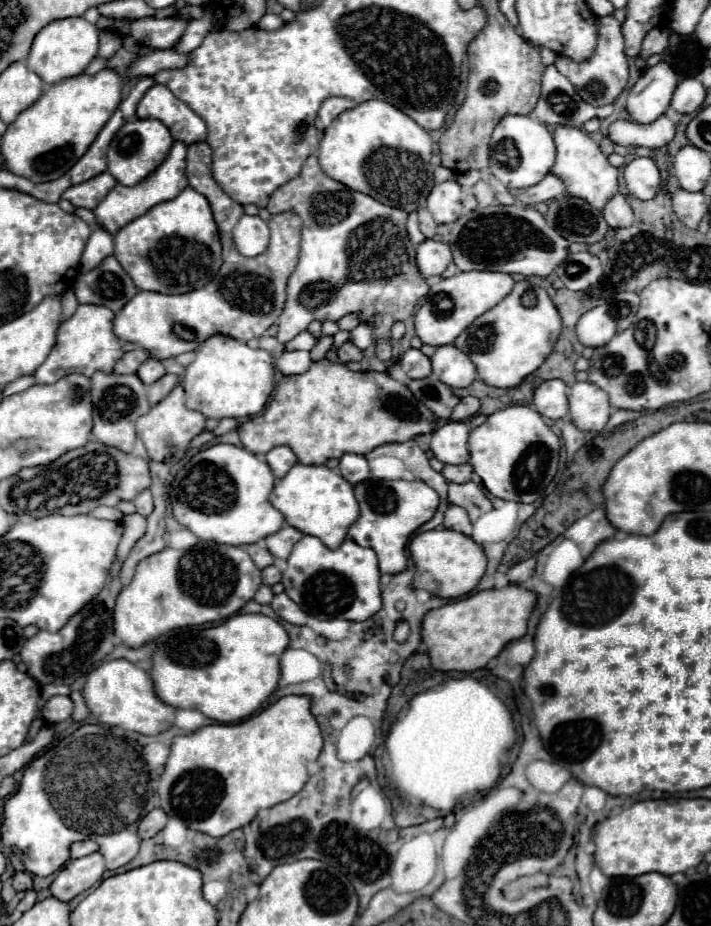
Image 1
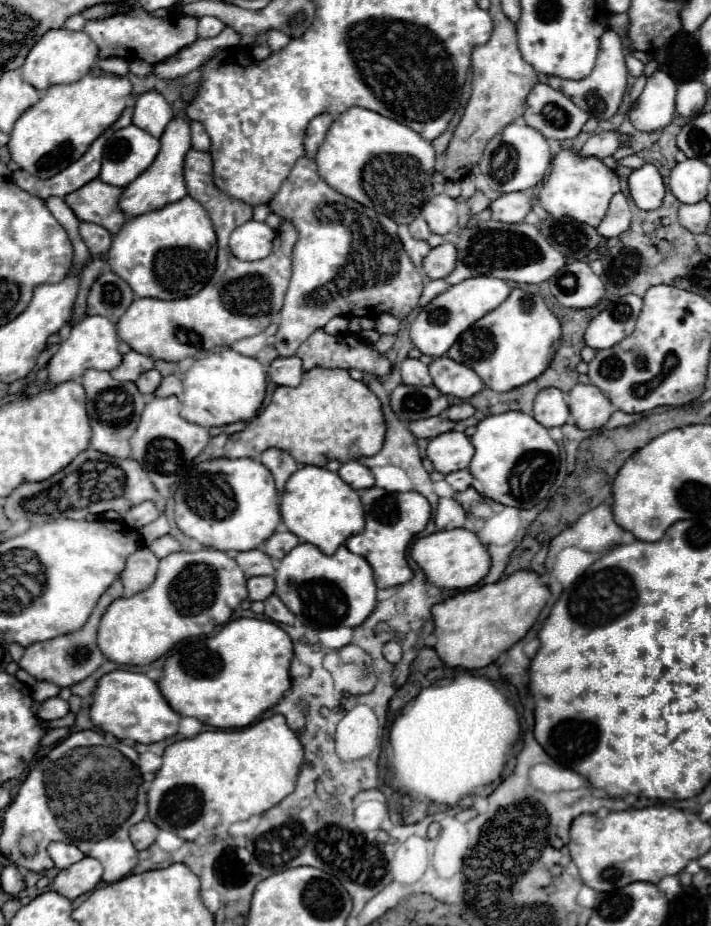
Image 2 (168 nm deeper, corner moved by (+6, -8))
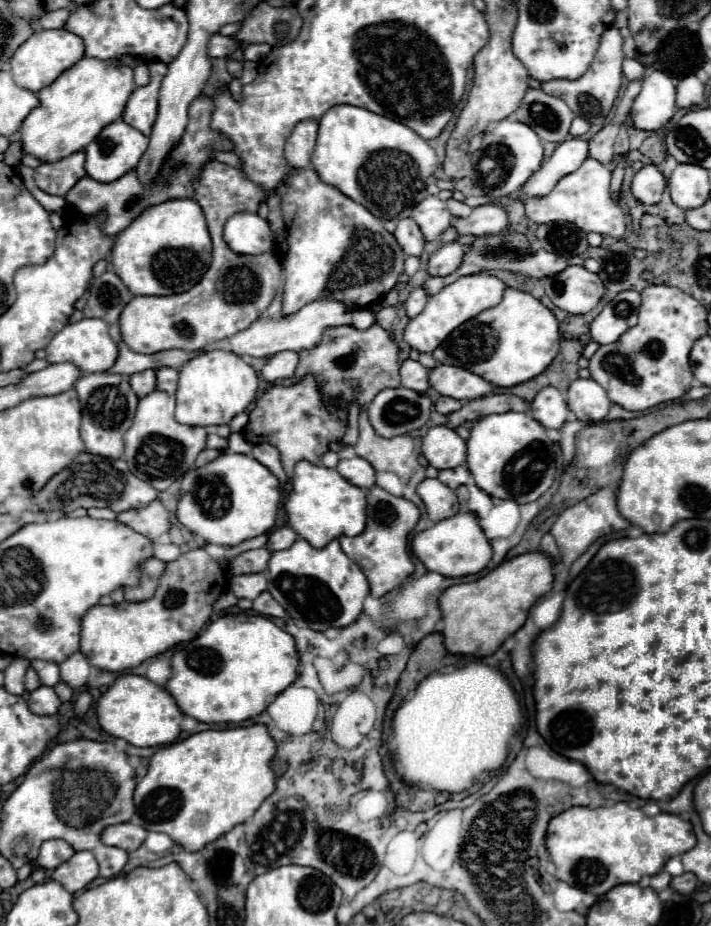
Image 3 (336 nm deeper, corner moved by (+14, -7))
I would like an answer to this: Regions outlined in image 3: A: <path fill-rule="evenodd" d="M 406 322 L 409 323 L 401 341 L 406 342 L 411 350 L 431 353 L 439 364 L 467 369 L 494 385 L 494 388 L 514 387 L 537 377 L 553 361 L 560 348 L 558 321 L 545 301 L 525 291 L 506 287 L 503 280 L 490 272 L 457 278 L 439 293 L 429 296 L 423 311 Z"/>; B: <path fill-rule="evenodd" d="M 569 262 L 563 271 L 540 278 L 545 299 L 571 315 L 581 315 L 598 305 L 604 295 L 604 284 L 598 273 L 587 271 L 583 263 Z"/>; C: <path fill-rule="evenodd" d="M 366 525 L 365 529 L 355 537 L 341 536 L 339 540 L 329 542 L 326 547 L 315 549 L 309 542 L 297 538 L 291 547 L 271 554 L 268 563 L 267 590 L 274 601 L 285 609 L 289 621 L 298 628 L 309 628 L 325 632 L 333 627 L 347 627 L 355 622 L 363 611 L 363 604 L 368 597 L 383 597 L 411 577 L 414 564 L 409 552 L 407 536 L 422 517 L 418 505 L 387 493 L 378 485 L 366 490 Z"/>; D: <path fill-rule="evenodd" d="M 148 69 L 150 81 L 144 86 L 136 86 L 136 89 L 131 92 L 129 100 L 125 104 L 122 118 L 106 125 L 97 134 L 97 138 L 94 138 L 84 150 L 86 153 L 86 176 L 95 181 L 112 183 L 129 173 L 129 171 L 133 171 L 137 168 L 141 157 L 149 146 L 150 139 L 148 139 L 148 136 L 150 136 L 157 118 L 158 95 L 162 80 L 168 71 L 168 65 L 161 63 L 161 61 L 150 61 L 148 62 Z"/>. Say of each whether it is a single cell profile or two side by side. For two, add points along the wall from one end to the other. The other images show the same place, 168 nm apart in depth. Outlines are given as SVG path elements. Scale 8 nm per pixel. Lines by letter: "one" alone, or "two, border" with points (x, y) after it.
A: two, border (506, 287), (496, 304), (485, 308), (475, 316), (462, 322), (432, 353)
B: one
C: two, border (339, 540), (340, 548), (360, 568), (368, 583), (370, 593)
D: two, border (121, 118), (134, 128), (147, 136)

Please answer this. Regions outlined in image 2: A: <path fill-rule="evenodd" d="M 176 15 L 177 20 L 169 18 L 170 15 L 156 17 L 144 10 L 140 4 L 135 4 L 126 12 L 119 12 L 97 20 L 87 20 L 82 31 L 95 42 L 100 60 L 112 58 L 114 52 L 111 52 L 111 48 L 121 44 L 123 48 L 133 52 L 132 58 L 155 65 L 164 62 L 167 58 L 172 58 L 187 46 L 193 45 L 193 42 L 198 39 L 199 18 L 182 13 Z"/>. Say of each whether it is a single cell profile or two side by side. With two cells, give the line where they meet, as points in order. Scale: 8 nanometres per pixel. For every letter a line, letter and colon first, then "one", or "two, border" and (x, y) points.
A: one

